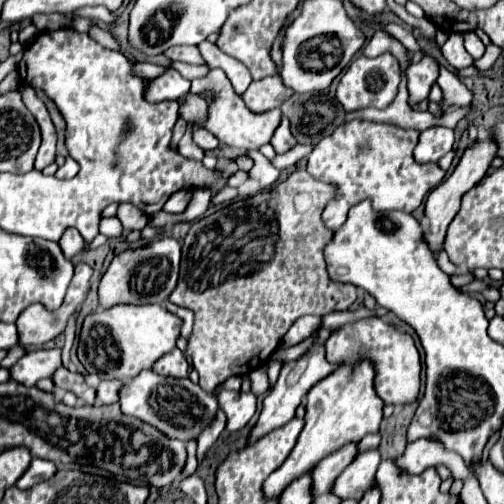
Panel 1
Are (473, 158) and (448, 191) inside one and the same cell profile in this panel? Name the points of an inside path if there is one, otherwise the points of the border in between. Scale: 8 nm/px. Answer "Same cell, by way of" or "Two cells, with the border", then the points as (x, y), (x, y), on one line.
Same cell, by way of (464, 177)

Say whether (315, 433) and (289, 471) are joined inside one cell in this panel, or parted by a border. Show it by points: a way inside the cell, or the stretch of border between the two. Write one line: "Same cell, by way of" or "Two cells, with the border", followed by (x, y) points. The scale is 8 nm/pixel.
Same cell, by way of (296, 471)

